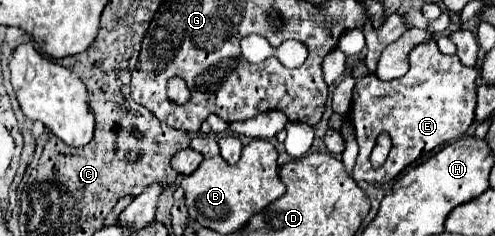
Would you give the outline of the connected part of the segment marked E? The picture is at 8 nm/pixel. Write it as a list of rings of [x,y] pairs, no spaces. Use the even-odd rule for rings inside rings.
[[[433,39],[417,45],[409,53],[409,71],[399,79],[381,81],[367,73],[363,63],[357,65],[353,69],[353,79],[357,85],[353,89],[351,125],[359,143],[359,155],[351,173],[353,179],[387,183],[421,155],[443,143],[463,137],[475,119],[477,77],[479,71],[475,67],[461,65],[457,55],[443,55]],[[379,133],[387,133],[391,137],[391,151],[387,161],[379,169],[373,169],[369,155]]]

